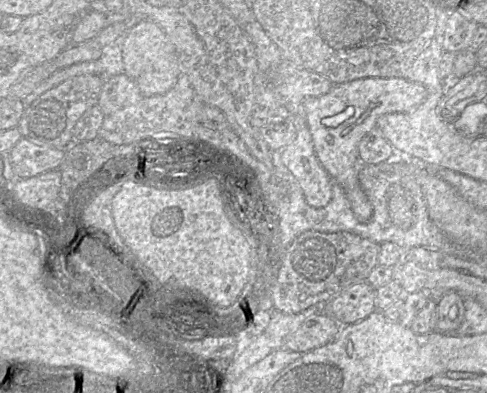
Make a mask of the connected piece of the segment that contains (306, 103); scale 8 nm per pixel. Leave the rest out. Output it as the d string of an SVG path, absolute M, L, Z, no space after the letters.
M366 77L366 78L360 78L360 79L356 79L356 80L345 82L345 83L334 84L328 93L321 96L317 96L317 97L307 97L302 101L302 107L306 116L307 126L312 136L316 156L320 164L322 165L322 167L333 179L333 181L335 183L338 183L342 187L348 201L350 202L350 205L354 214L360 221L362 222L369 221L373 215L373 210L372 210L372 205L368 201L368 197L366 196L366 194L364 193L360 185L360 168L366 165L360 164L360 159L358 158L359 141L372 129L376 128L376 122L380 116L384 114L388 114L388 113L400 113L400 112L411 111L415 109L416 107L418 107L422 102L424 102L426 97L427 97L427 90L422 84L410 81L404 77Z

